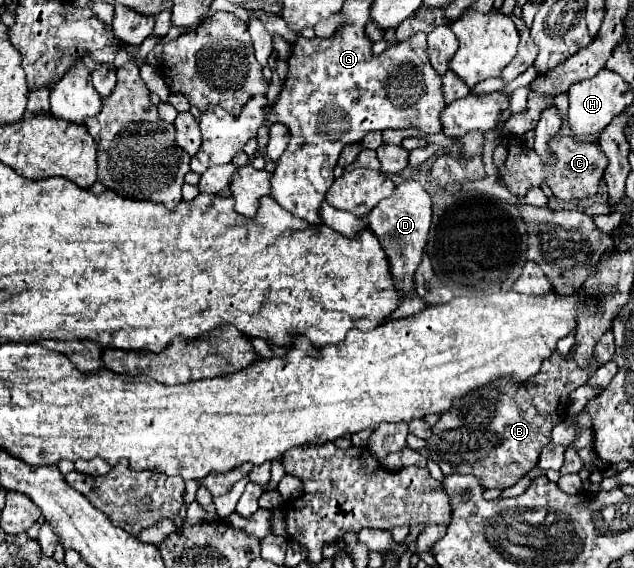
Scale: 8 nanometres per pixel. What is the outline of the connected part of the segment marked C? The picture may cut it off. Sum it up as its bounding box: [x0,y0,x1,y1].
[493,135,607,201]

